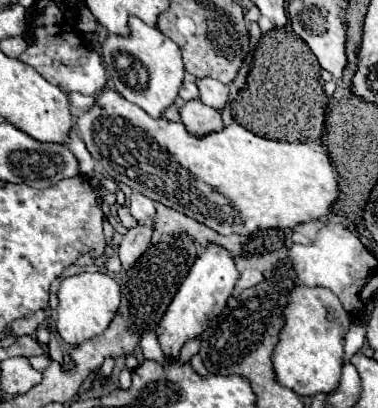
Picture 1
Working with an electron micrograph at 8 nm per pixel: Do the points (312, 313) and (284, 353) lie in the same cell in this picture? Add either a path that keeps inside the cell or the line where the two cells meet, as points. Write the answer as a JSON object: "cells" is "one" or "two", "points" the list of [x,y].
{"cells":"one","points":[[301,335]]}

